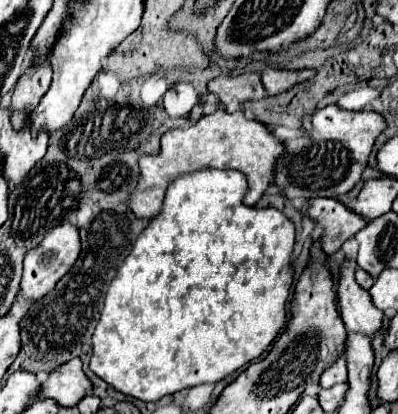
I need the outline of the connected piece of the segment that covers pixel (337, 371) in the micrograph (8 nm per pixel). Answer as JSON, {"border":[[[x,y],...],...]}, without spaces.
{"border":[[[339,357],[331,367],[327,367],[327,371],[323,371],[319,385],[323,389],[329,389],[337,383],[345,383],[347,381],[347,367],[345,367],[345,359]]]}

